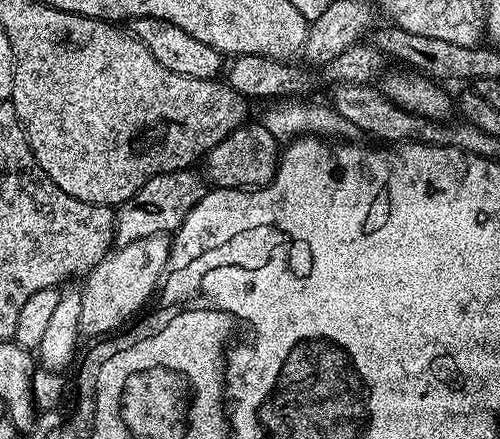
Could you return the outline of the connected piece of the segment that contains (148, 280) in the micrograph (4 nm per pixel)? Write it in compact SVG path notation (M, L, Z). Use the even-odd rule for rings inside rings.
M167 234L142 237L142 241L130 241L130 245L119 246L93 271L88 272L83 280L84 287L82 286L80 291L82 297L81 332L85 336L108 337L127 324L137 313L143 312L149 300L157 294L171 248L172 241Z

